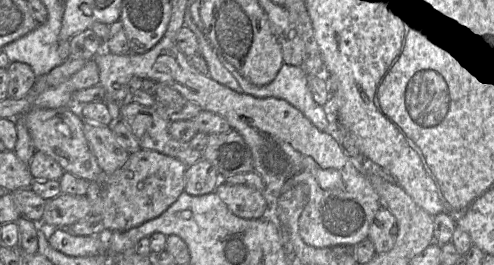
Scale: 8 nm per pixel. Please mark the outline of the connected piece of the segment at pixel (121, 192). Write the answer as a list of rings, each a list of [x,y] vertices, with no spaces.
[[[140,149],[112,173],[101,171],[86,193],[91,214],[99,215],[109,231],[126,231],[161,215],[184,192],[187,166],[160,152]]]

